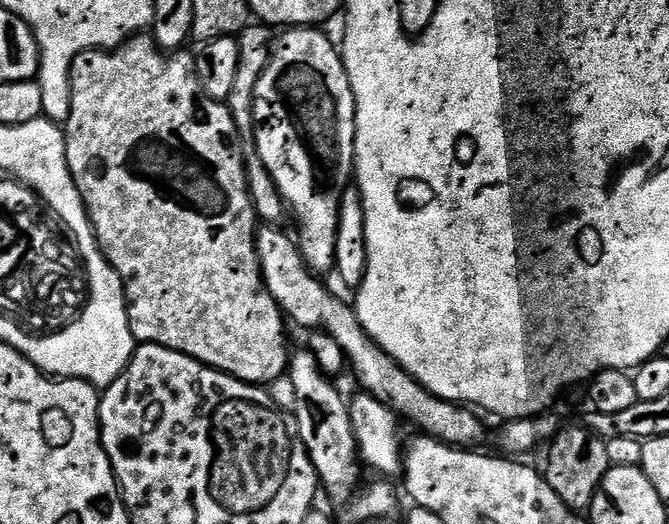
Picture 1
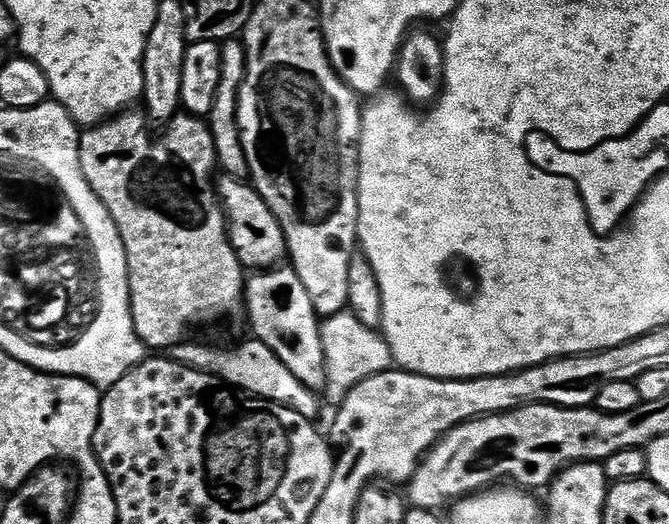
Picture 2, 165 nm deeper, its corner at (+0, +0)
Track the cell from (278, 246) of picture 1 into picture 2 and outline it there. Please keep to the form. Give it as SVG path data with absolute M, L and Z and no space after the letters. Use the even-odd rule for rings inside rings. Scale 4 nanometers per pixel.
M221 175L216 185L224 218L228 221L228 241L234 246L240 263L248 270L271 270L285 259L288 243L278 218L251 183Z

